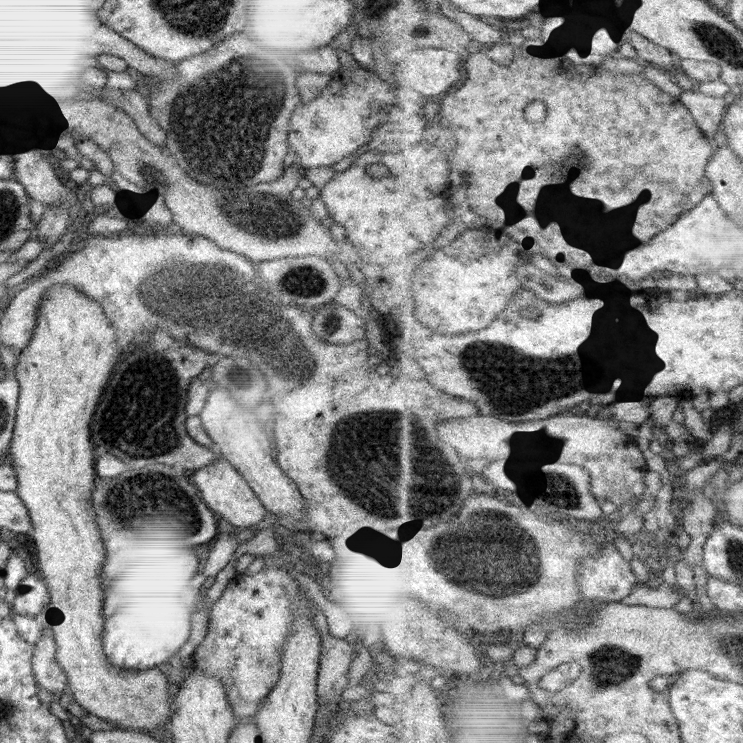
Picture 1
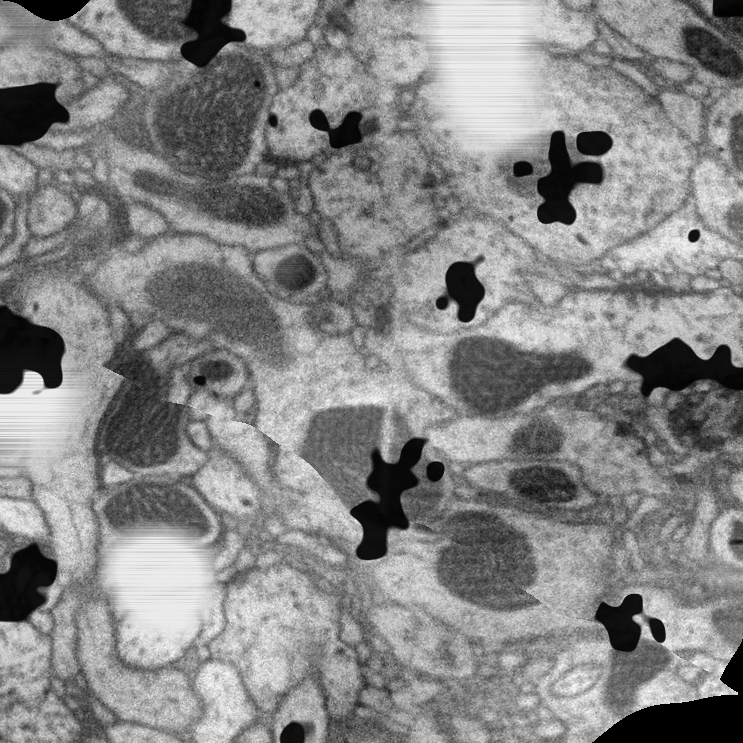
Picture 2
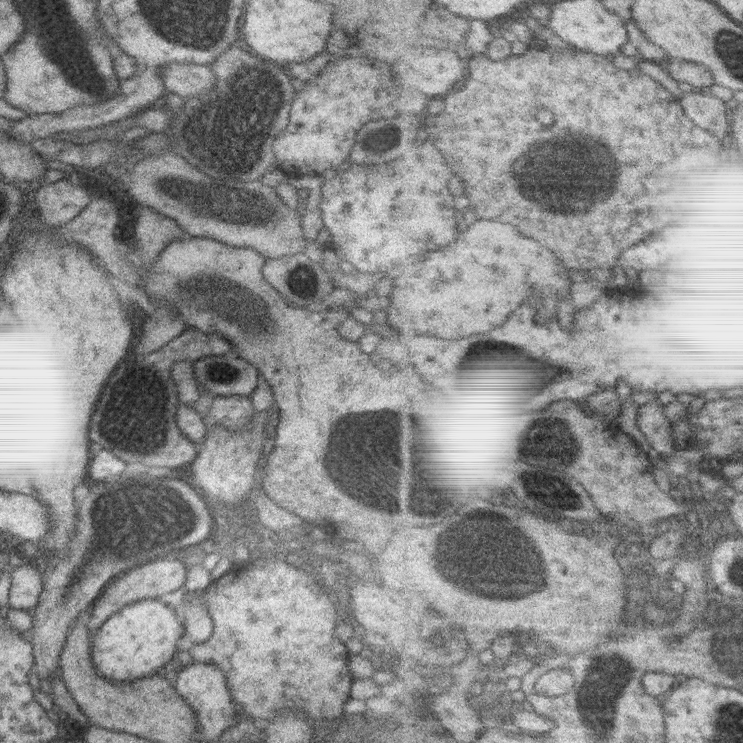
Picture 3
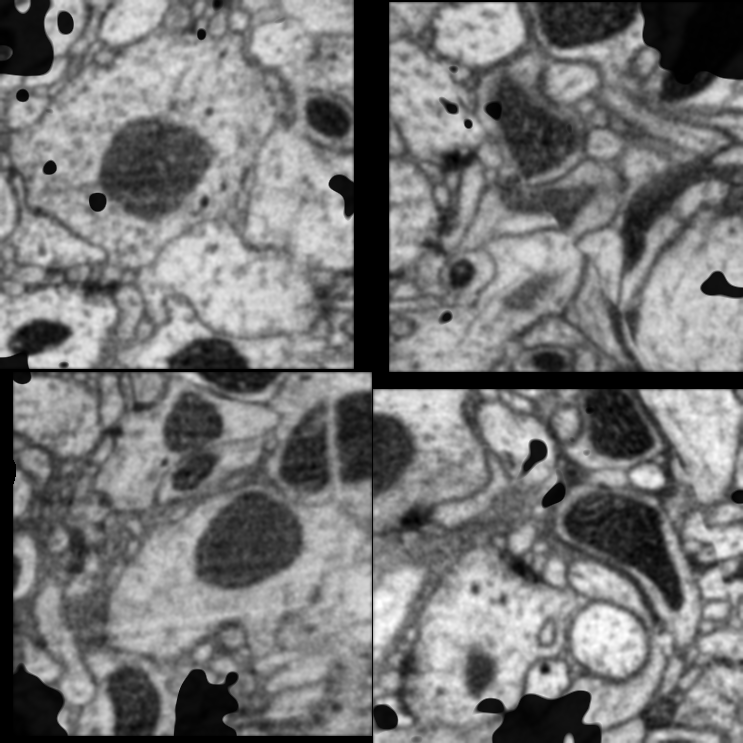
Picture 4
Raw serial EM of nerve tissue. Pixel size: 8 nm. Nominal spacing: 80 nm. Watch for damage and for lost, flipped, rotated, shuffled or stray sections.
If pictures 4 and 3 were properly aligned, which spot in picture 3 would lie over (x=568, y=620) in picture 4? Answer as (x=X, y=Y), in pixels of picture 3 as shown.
(x=179, y=621)

